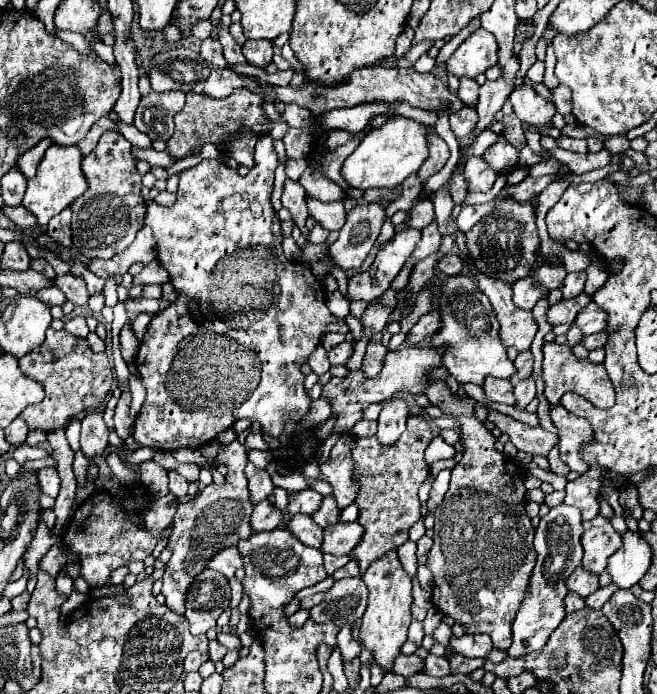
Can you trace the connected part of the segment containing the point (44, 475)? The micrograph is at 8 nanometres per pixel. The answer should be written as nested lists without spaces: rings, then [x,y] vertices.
[[[40,469],[38,471],[38,481],[40,481],[40,487],[46,495],[50,497],[56,497],[58,491],[60,491],[60,477],[58,477],[58,471],[56,469]]]

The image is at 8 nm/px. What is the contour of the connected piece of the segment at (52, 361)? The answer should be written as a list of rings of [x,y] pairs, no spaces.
[[[54,329],[46,331],[46,339],[38,349],[20,359],[20,369],[24,375],[42,383],[46,391],[44,401],[24,409],[20,417],[28,423],[30,429],[42,429],[46,433],[64,427],[66,421],[76,413],[98,409],[106,395],[112,391],[114,381],[112,365],[106,353],[94,353],[86,339]]]

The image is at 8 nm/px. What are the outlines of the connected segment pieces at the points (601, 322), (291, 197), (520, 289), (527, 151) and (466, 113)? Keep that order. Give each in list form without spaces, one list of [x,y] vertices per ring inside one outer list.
[[[590,303],[588,307],[584,307],[576,317],[576,325],[582,329],[584,335],[592,335],[592,333],[604,331],[606,323],[608,323],[606,311],[596,307],[596,303]]]
[[[284,181],[284,191],[282,191],[282,205],[290,211],[292,215],[292,221],[296,223],[303,236],[308,237],[309,229],[305,226],[306,219],[308,219],[308,209],[306,209],[306,203],[304,203],[304,197],[306,197],[306,191],[302,189],[300,183],[296,181]]]
[[[530,277],[516,281],[512,285],[512,291],[514,291],[514,303],[526,311],[532,311],[540,299],[548,297],[548,289],[538,287]]]
[[[526,145],[520,152],[519,152],[519,165],[526,165],[532,166],[539,162],[541,162],[543,158],[533,152],[528,145]]]
[[[464,107],[462,111],[456,111],[452,113],[450,117],[450,125],[452,125],[452,131],[454,135],[460,139],[460,137],[466,137],[472,133],[472,129],[476,127],[478,123],[478,115],[472,107]]]

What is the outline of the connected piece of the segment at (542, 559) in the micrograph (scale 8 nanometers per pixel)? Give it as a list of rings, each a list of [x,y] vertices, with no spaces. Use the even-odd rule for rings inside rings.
[[[564,503],[558,507],[552,507],[550,513],[540,519],[540,525],[536,527],[536,537],[534,537],[534,549],[538,553],[538,561],[530,579],[530,593],[526,595],[522,609],[518,611],[512,625],[514,643],[508,649],[510,657],[518,659],[522,655],[528,655],[544,647],[552,631],[566,617],[566,609],[564,609],[564,597],[568,593],[566,579],[582,563],[582,545],[580,545],[582,531],[584,529],[582,529],[580,509]]]

